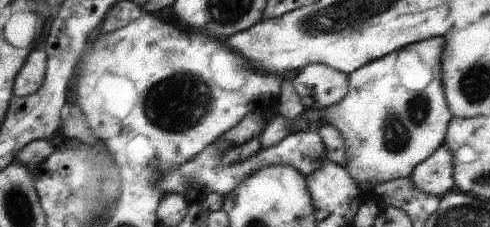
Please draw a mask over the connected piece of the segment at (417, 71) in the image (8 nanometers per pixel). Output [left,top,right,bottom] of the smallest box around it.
[325,37,454,195]

